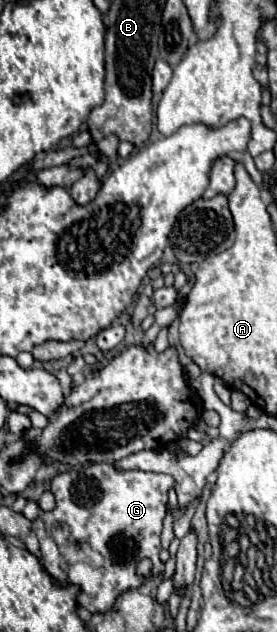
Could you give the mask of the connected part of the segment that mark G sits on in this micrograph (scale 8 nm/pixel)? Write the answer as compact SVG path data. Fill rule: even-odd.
M90 464L82 470L56 474L52 480L50 492L56 496L56 508L52 512L40 512L40 516L32 522L32 530L40 540L40 552L44 558L46 572L58 582L78 584L80 594L76 598L78 606L88 612L108 612L114 600L132 588L144 584L144 578L136 574L136 564L142 558L150 558L154 568L154 576L162 574L164 564L160 562L160 532L162 520L166 516L168 488L174 486L174 478L170 474L156 472L118 472L112 464ZM56 522L66 522L72 530L74 540L88 540L94 550L104 556L104 564L94 568L90 564L78 564L68 572L62 572L58 556L58 546L50 536L50 528Z

